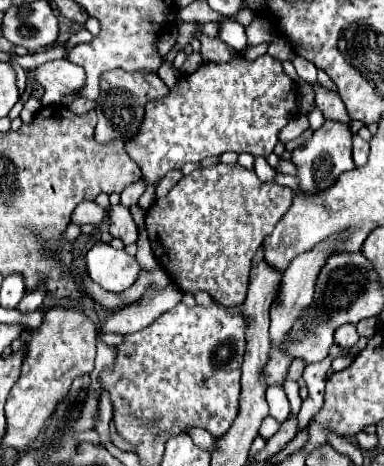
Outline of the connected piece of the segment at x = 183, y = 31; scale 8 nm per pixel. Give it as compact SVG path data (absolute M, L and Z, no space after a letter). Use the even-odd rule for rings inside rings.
M183 22L178 27L178 39L174 48L169 52L164 59L170 63L173 62L173 59L177 55L178 51L182 50L187 44L190 43L191 38L196 32L196 24L193 22Z

